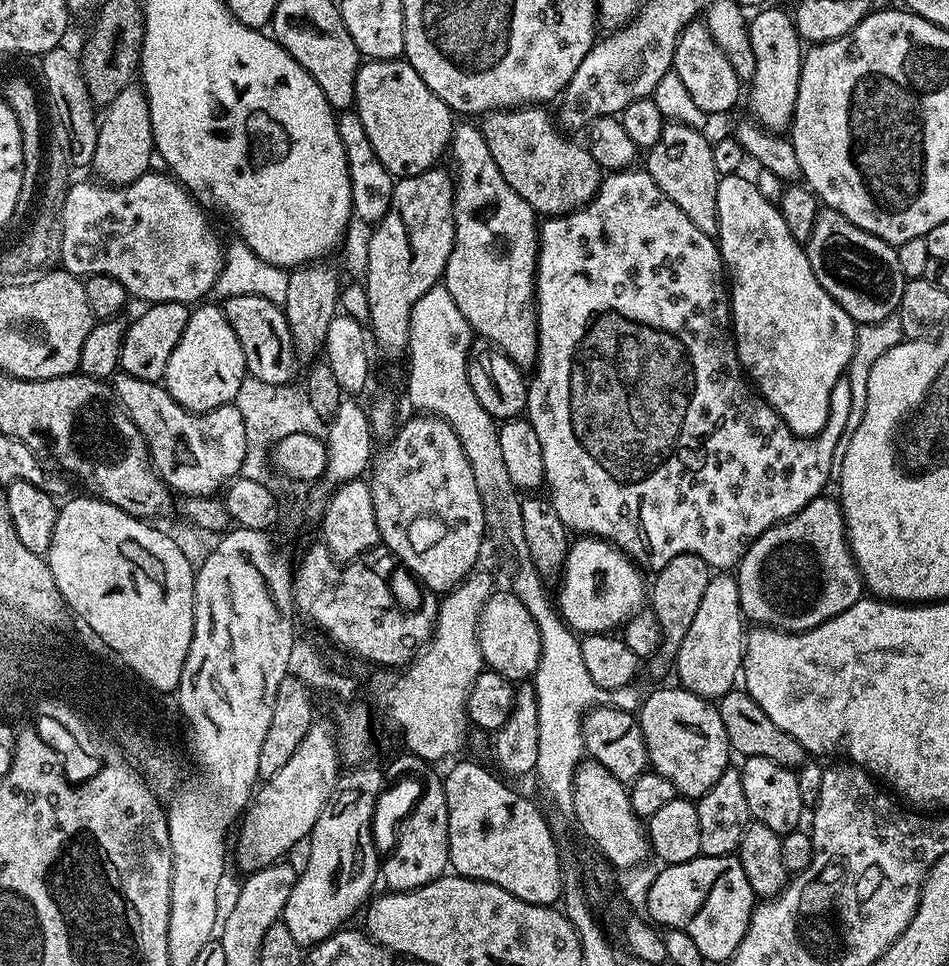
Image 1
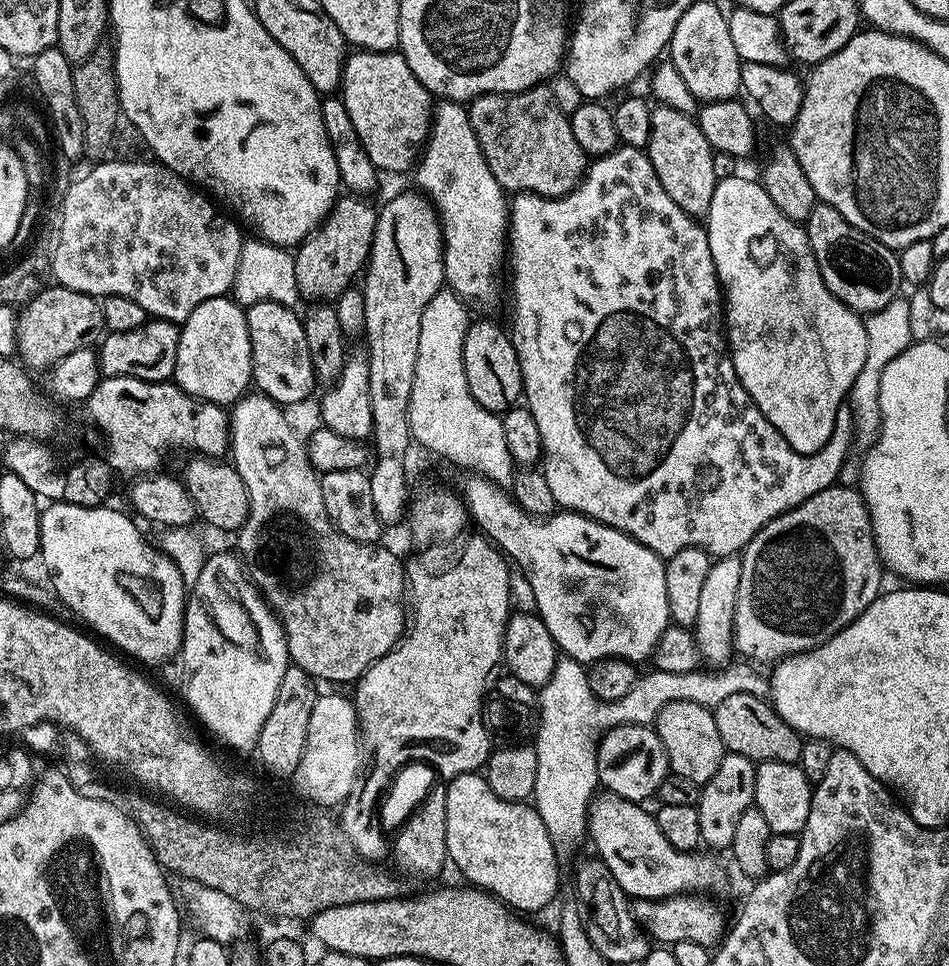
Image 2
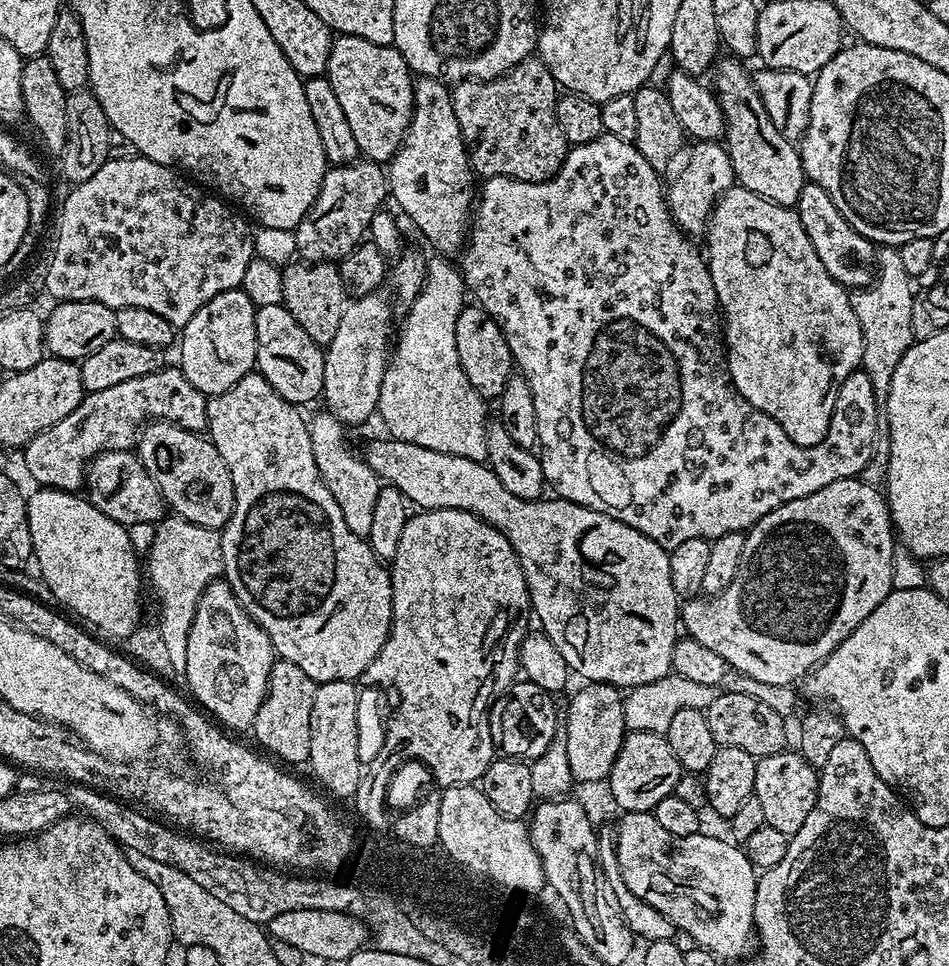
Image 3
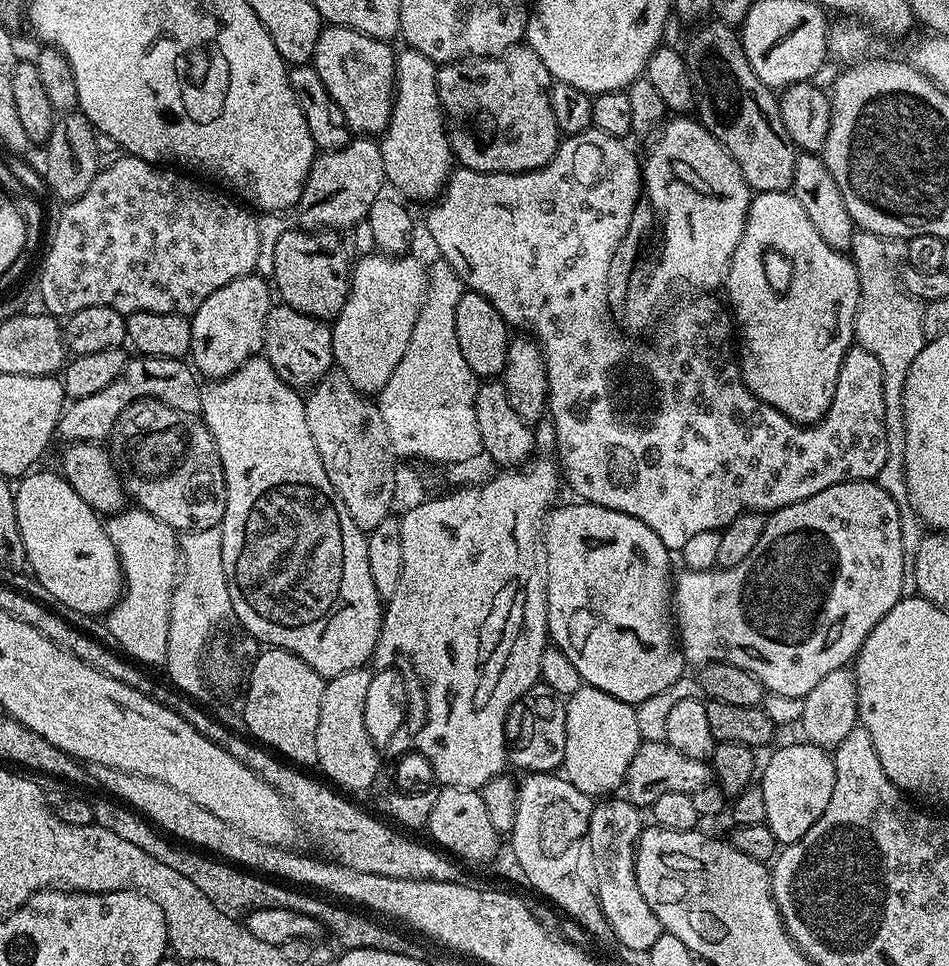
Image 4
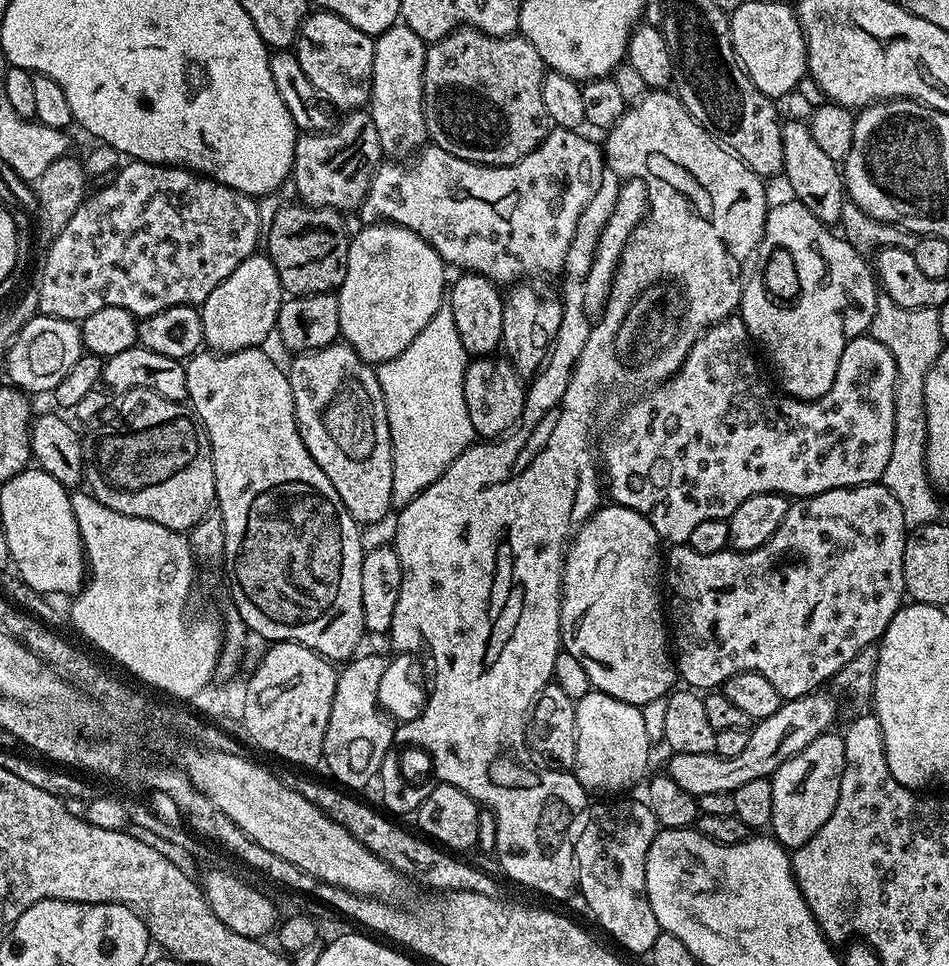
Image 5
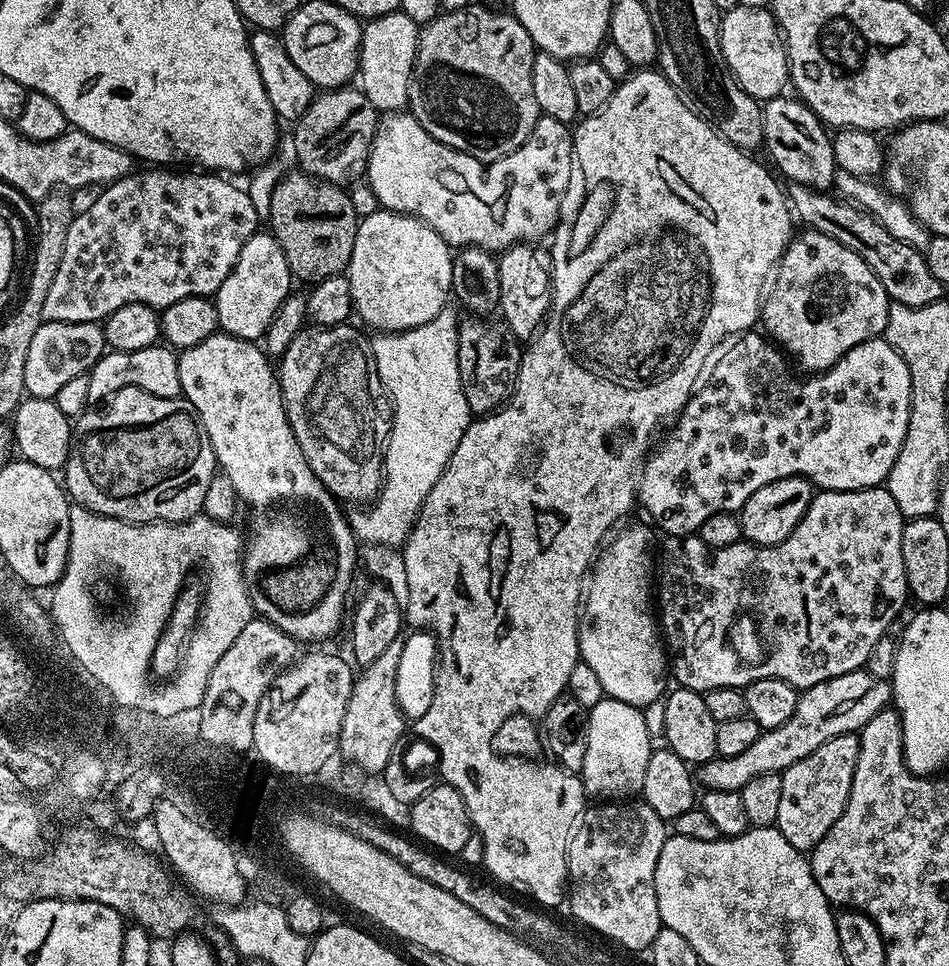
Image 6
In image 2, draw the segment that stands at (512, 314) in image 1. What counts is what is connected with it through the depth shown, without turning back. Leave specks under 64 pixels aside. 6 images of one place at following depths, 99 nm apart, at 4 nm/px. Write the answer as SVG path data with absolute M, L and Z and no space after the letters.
M441 99L435 105L432 128L414 175L415 187L427 195L440 218L447 287L473 305L490 303L496 296L496 275L502 272L506 260L510 200L486 166L478 134L474 134L470 114L461 101Z

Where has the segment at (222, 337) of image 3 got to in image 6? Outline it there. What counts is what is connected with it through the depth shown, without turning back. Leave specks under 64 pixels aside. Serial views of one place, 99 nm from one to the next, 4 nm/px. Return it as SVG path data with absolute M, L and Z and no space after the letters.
M258 230L246 246L242 246L234 270L216 291L214 299L220 331L234 338L259 341L268 333L274 314L278 314L282 302L293 291L292 284L294 277L286 262L286 254L282 254L282 246L278 246L271 231Z

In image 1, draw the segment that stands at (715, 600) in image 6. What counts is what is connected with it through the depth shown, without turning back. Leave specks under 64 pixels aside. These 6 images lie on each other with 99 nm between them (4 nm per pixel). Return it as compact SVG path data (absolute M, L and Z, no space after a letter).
M828 494L817 496L816 499L811 500L802 510L798 510L798 514L794 514L788 520L780 521L780 523L775 524L770 530L762 533L749 546L746 555L740 559L735 577L738 582L738 590L740 591L740 609L744 611L745 617L753 625L776 628L780 632L809 632L811 628L822 626L822 622L826 622L830 618L842 614L842 610L850 610L850 606L854 606L862 599L862 593L865 591L860 568L856 564L856 559L852 556L852 548L848 544L848 525L844 522L844 512L840 509L840 501L833 497L831 500Z

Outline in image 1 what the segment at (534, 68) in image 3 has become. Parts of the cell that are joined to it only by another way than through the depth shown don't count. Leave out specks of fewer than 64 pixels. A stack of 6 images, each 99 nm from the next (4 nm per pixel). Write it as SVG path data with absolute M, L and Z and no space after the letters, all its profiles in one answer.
M525 106L522 108L502 108L498 112L489 112L483 117L482 131L486 138L486 146L490 146L490 154L494 162L498 162L498 170L502 170L502 178L510 182L513 190L544 218L565 216L576 212L591 202L600 189L602 169L588 152L583 143L575 144L563 136L561 125L548 113L544 106Z

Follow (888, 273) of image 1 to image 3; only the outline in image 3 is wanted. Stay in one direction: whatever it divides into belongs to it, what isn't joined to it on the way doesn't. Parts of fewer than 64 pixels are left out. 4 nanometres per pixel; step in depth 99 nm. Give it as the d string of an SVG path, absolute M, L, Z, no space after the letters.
M811 182L805 183L795 209L806 230L806 238L810 238L814 251L822 261L822 266L830 270L830 274L842 287L849 290L866 288L876 279L877 245L862 234L858 234L858 230L854 230L850 222L846 222L842 210L834 206L834 198L830 198L830 194L822 190L822 186Z

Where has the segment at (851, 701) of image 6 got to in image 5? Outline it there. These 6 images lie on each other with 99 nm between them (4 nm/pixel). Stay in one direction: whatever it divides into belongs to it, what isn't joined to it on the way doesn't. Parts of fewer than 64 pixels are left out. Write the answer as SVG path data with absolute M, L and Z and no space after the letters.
M824 690L808 692L805 696L794 696L785 699L780 709L770 718L755 721L750 731L750 742L746 742L742 754L737 756L717 756L715 752L706 754L682 754L672 752L669 755L666 774L682 786L690 795L697 798L706 794L722 794L738 790L745 782L754 778L769 778L794 754L798 754L814 738L833 727L836 720L836 700L827 696Z

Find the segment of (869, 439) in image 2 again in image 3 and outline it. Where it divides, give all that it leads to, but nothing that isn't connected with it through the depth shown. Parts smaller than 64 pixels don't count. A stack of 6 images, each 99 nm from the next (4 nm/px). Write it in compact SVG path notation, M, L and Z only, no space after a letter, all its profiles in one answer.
M884 246L879 249L876 258L876 279L866 288L857 288L851 293L854 306L854 318L858 318L858 326L862 326L862 358L863 372L870 378L870 386L874 386L876 395L876 417L878 430L874 434L874 450L870 462L860 472L859 479L870 486L880 488L886 478L886 470L890 466L890 426L886 402L890 394L890 378L894 378L894 370L898 370L898 362L902 362L902 354L914 343L910 314L914 314L914 302L917 293L912 292L914 277L906 274L899 247Z

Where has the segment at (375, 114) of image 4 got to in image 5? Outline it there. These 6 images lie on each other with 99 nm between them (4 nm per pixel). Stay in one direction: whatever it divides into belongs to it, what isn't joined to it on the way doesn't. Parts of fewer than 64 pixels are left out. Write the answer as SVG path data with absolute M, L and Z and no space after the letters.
M323 10L309 11L296 37L294 51L302 70L317 90L337 109L360 110L372 99L375 39L350 26L338 14Z

